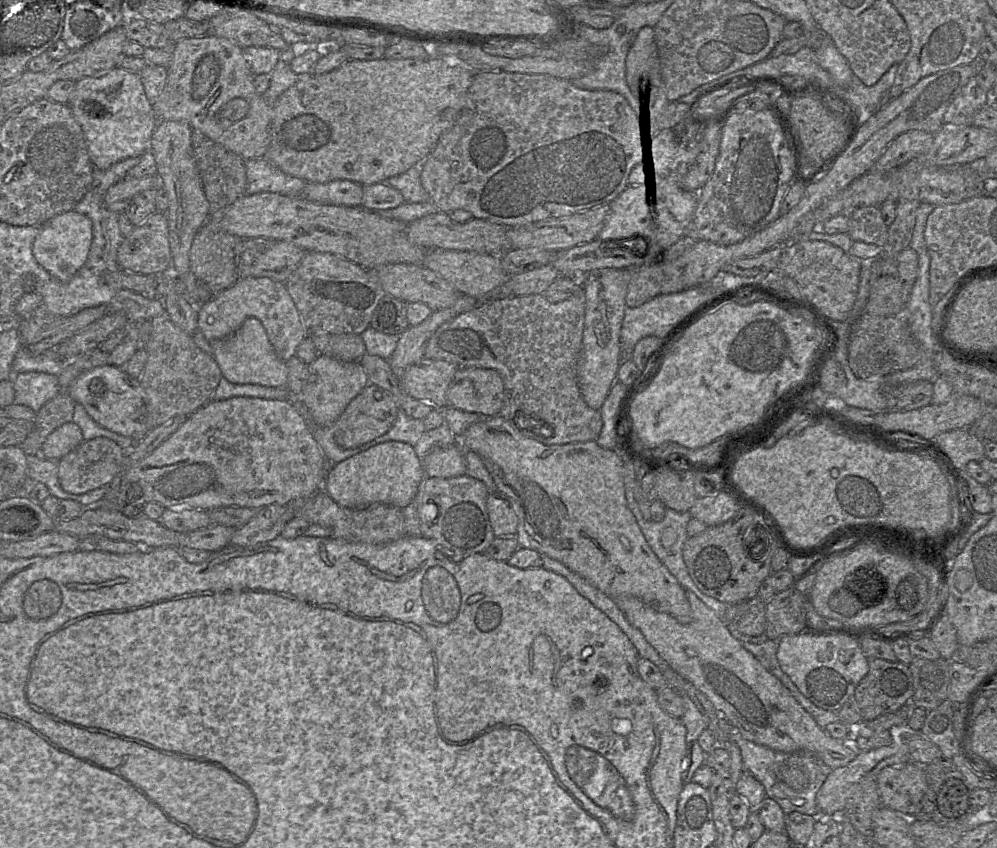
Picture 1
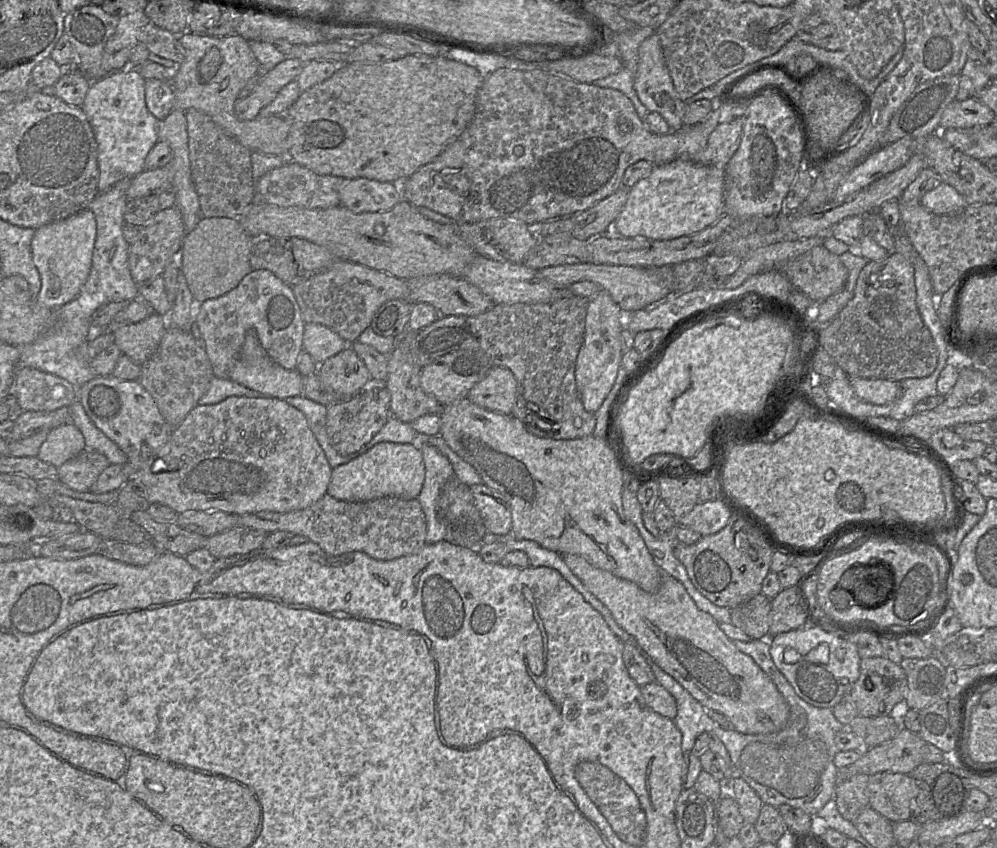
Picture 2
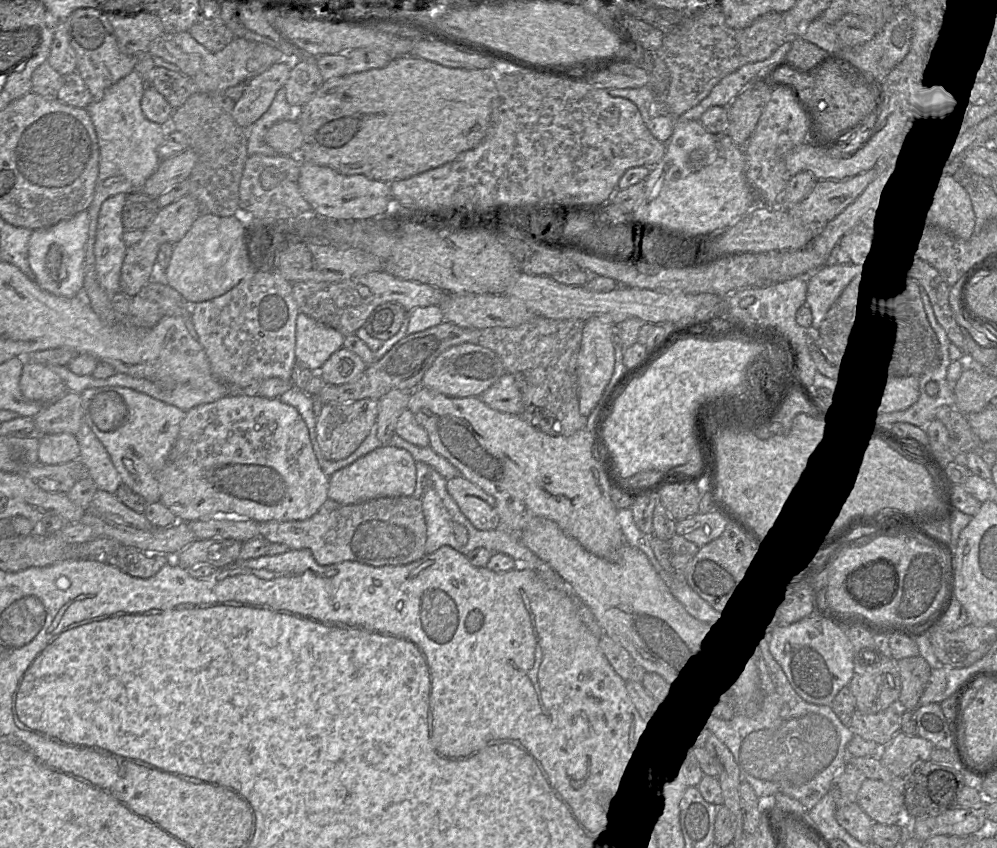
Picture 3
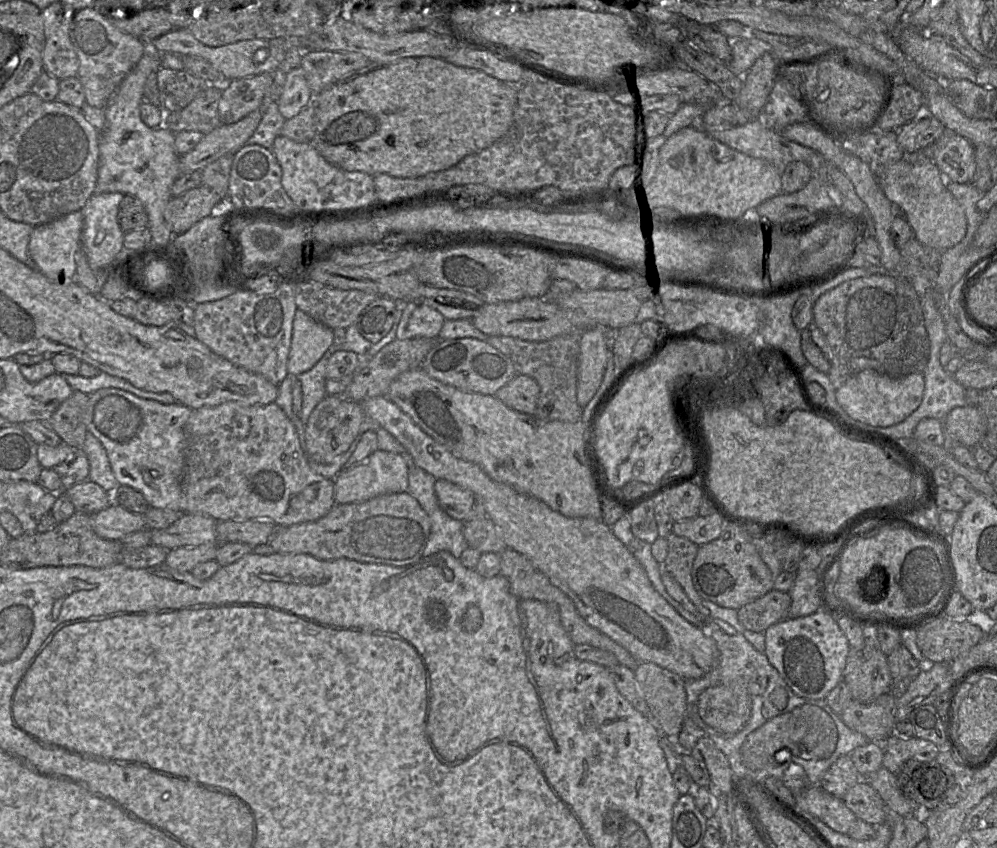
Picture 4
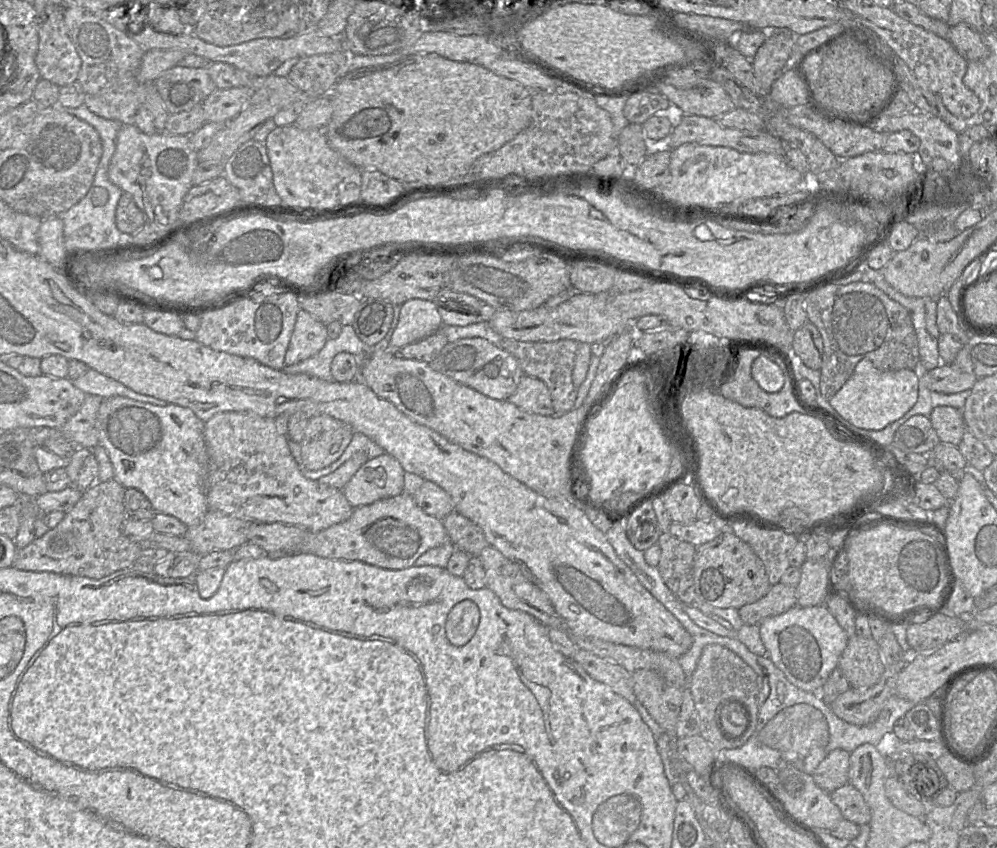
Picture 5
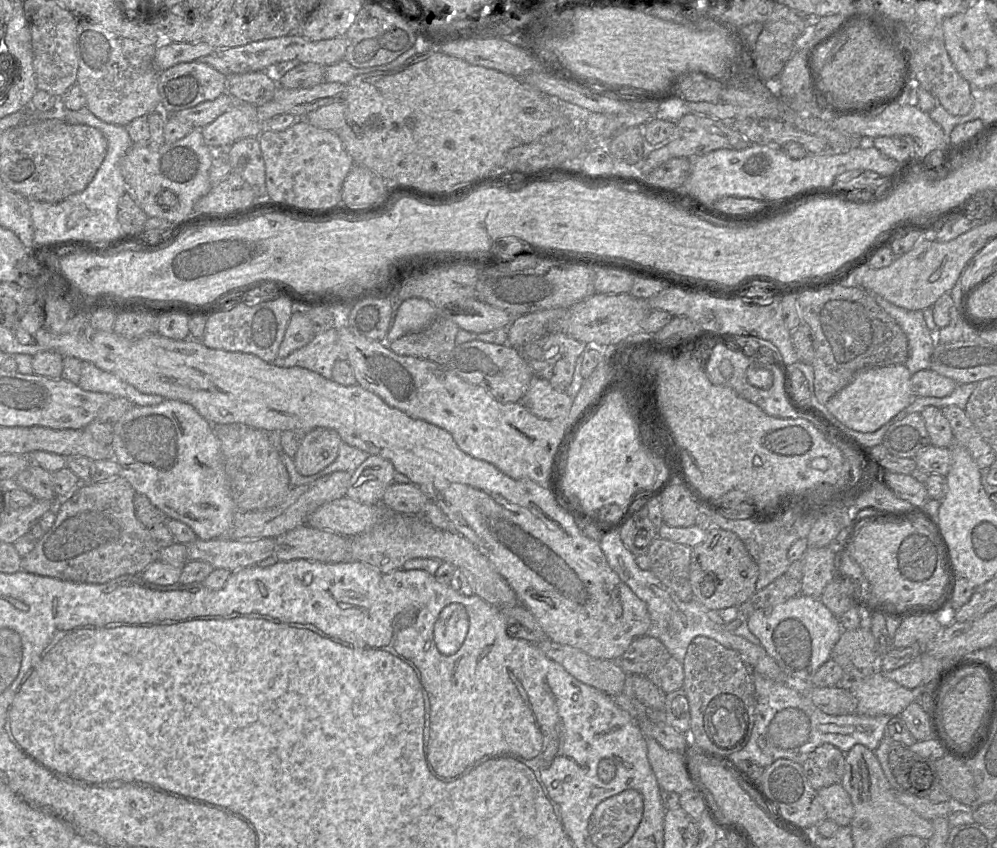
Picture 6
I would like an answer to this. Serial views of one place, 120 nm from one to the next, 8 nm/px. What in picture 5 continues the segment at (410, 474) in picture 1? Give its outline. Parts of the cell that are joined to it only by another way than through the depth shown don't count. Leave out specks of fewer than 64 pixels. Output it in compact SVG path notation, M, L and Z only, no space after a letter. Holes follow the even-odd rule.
M385 452L368 459L342 492L353 508L393 497L404 491L404 472L400 462Z

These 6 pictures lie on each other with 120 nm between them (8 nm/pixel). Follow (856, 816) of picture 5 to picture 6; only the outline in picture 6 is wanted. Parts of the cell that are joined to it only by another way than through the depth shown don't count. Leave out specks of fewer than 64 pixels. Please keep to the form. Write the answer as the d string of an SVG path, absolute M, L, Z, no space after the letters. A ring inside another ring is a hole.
M841 783L821 788L817 791L827 819L833 820L839 826L850 825L854 815L851 798Z

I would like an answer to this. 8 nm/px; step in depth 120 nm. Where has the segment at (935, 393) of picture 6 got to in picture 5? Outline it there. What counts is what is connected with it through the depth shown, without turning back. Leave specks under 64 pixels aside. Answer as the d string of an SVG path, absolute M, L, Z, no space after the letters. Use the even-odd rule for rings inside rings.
M941 364L926 372L926 386L935 392L955 394L972 389L978 378L952 364Z

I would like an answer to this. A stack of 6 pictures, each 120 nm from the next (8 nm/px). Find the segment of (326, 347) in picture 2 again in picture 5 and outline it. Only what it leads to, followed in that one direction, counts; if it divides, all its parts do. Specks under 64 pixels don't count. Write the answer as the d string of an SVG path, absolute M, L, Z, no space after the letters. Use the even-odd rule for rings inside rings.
M300 309L285 354L285 365L296 364L317 354L328 340L326 325Z

